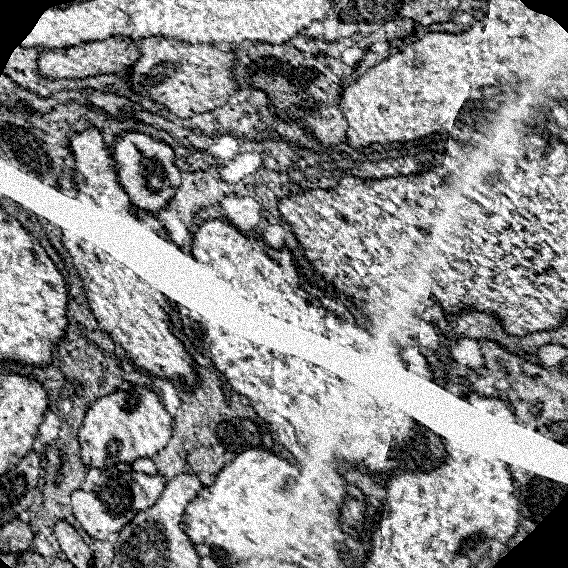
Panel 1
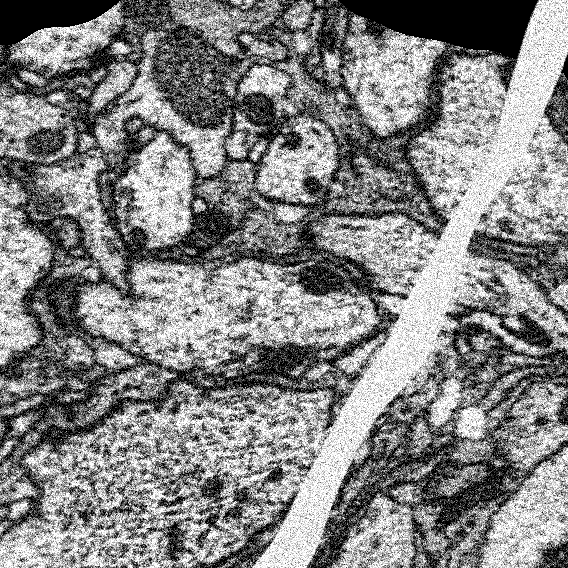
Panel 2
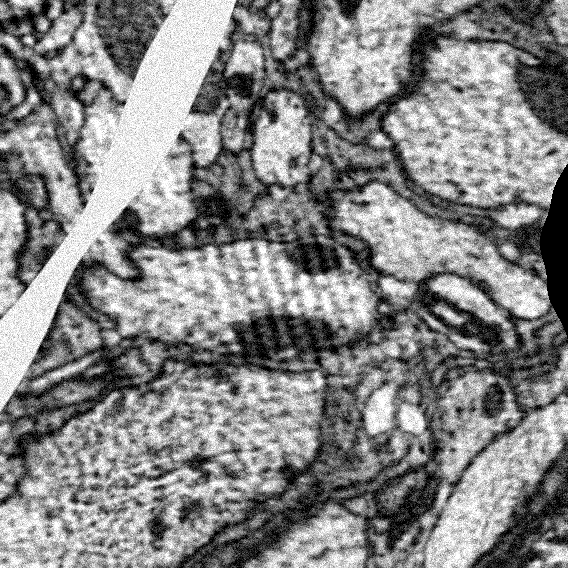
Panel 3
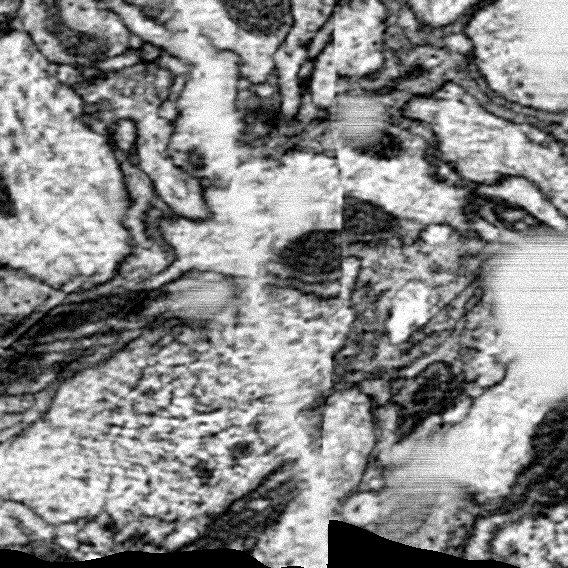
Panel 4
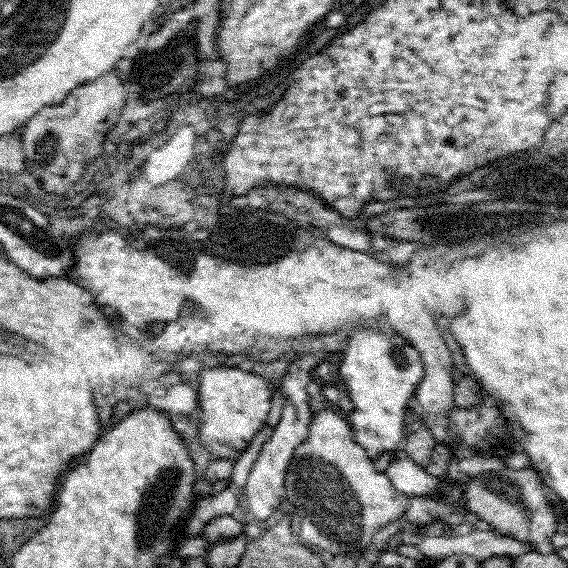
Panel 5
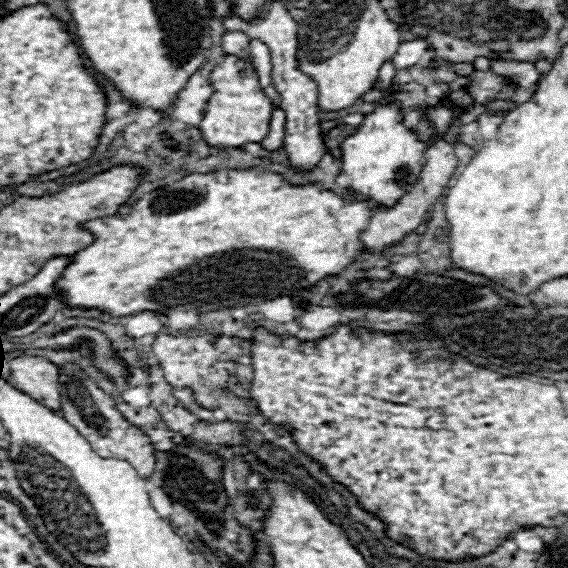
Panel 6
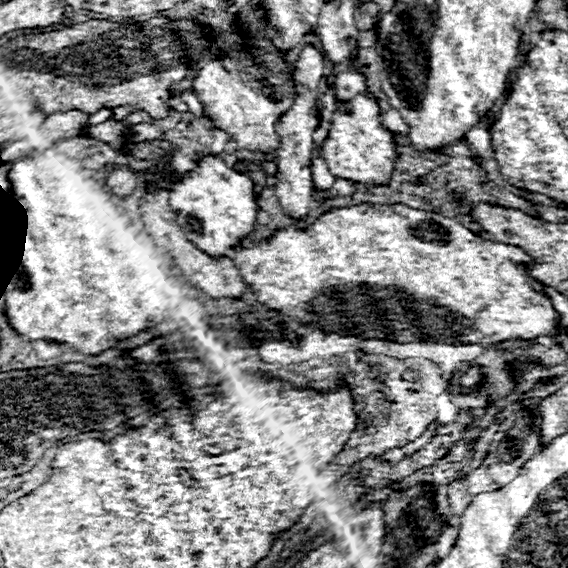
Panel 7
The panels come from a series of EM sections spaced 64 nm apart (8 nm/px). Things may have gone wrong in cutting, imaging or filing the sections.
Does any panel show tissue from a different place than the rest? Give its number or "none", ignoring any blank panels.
none

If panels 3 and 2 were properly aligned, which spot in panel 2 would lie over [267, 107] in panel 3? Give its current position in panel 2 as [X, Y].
[288, 136]

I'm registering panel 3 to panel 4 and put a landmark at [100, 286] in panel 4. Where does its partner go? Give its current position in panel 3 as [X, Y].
[53, 361]

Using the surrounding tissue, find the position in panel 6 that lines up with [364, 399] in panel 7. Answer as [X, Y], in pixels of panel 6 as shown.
[240, 368]

